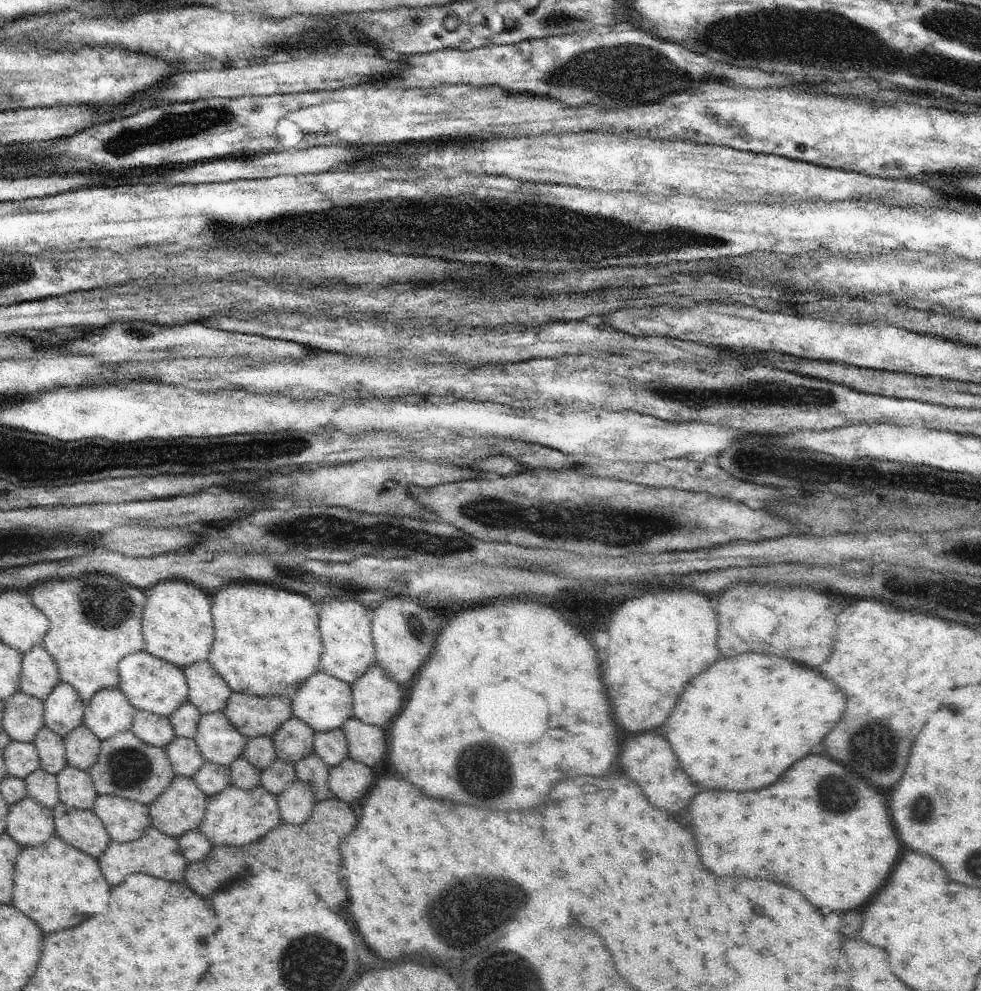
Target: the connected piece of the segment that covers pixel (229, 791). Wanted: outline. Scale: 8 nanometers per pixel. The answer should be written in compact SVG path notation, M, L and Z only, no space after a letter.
M232 784L224 788L220 794L209 797L199 831L214 846L246 846L264 838L281 823L277 796L270 794L264 786L256 786L252 790L244 790Z

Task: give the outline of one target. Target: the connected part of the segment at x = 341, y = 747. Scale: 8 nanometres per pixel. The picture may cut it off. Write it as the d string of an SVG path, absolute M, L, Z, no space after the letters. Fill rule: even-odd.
M342 728L316 732L313 736L313 753L322 758L326 766L338 766L347 757L348 745Z

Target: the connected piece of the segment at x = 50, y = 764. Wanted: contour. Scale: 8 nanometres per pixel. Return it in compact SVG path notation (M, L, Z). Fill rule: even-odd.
M44 725L38 730L33 742L40 756L39 768L48 774L60 774L67 765L63 737Z

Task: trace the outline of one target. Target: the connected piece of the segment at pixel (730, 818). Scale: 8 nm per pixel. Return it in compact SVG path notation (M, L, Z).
M812 754L812 756L804 758L802 762L792 766L792 770L788 770L778 782L774 782L774 786L768 786L760 792L746 792L746 794L742 794L742 792L704 792L704 794L698 794L690 802L688 812L692 816L690 826L692 826L694 838L696 838L696 852L698 852L700 862L704 864L706 870L714 872L720 878L724 878L724 876L762 878L762 880L770 880L776 884L790 886L790 888L796 888L816 908L830 908L832 912L848 912L848 910L856 910L858 906L864 906L878 892L878 886L882 886L882 882L886 882L890 866L894 860L898 860L898 854L900 854L900 844L898 844L888 808L886 808L886 796L826 756L814 756Z

